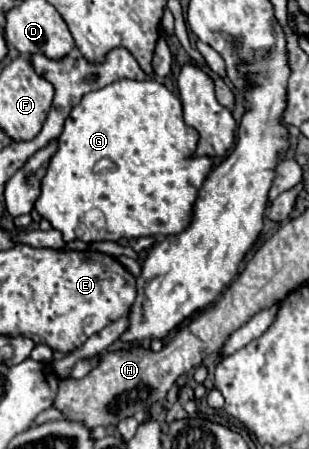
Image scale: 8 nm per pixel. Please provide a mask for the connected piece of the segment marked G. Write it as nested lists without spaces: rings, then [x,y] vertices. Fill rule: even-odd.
[[[123,79],[87,93],[81,103],[73,107],[57,141],[59,149],[43,177],[41,197],[37,199],[35,209],[63,233],[65,243],[73,239],[95,243],[117,241],[121,237],[135,239],[181,233],[191,223],[197,191],[213,167],[211,157],[193,157],[199,133],[185,125],[181,101],[163,83],[153,79]]]

